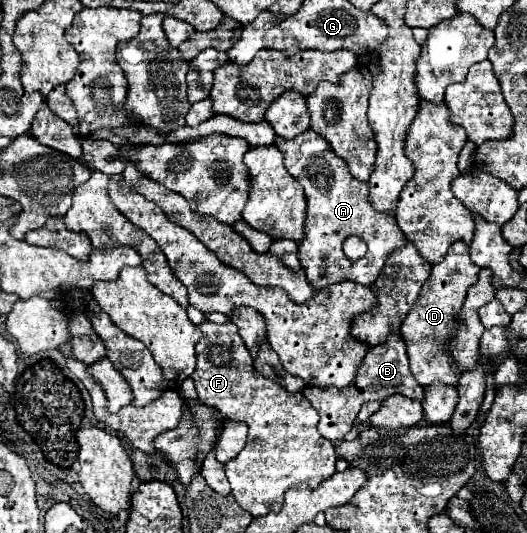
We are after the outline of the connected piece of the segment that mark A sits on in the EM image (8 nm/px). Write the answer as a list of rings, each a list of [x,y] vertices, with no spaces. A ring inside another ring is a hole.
[[[307,129],[305,133],[293,139],[283,139],[275,135],[275,145],[285,155],[285,169],[305,189],[309,207],[305,239],[299,243],[299,259],[309,281],[313,281],[317,289],[325,289],[327,285],[341,281],[371,285],[383,271],[387,257],[407,243],[407,237],[401,233],[395,217],[391,213],[375,211],[369,201],[369,185],[365,181],[355,179],[349,173],[345,161],[329,147],[325,139],[313,133],[313,129]],[[351,235],[357,235],[367,243],[369,251],[363,259],[351,261],[345,257],[343,241]]]

